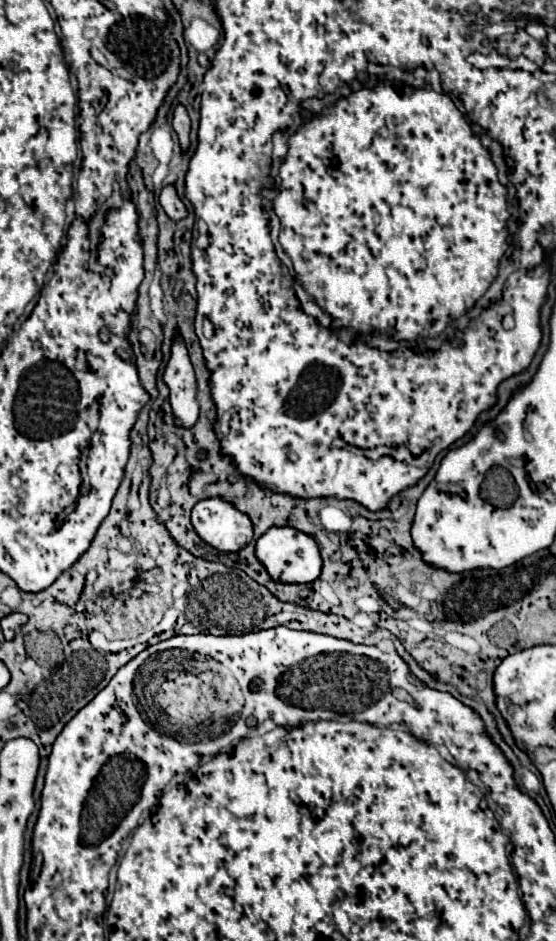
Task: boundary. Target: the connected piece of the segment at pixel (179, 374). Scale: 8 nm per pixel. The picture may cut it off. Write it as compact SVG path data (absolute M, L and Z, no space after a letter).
M175 332L175 340L171 344L171 356L163 372L163 382L169 388L169 404L173 408L175 426L193 428L199 418L199 406L195 402L195 372L179 332Z

